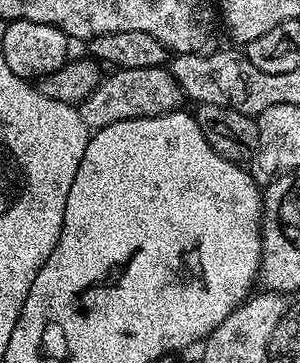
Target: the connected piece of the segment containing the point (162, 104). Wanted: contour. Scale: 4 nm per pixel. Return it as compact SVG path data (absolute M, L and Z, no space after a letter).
M158 66L157 68L119 68L111 75L104 77L99 86L78 107L78 112L85 120L85 124L97 131L109 124L117 124L121 120L130 118L152 118L169 113L170 110L180 109L184 105L183 89L170 69Z

